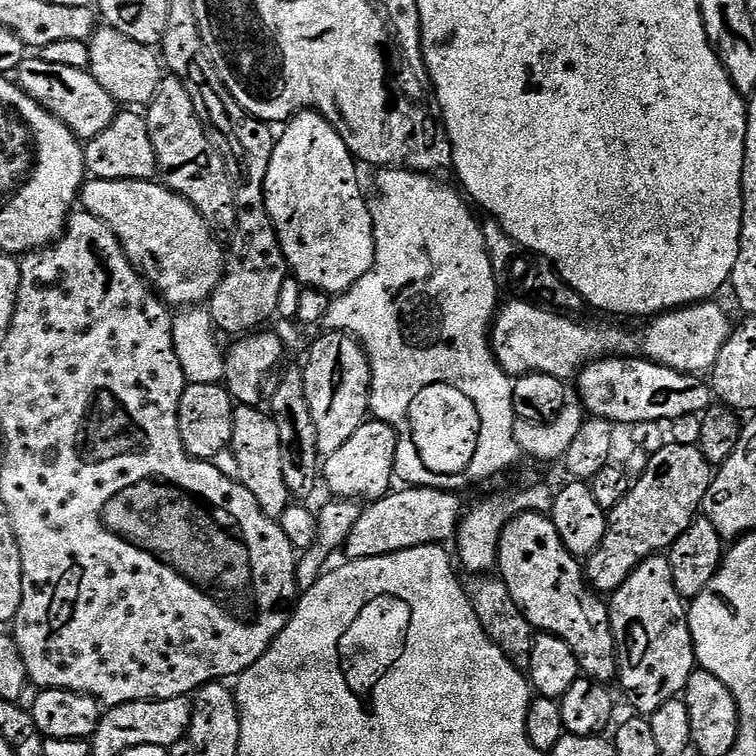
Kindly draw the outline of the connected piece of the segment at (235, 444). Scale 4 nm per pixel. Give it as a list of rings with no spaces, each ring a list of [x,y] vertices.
[[[237,406],[232,419],[230,448],[238,458],[239,484],[246,486],[246,490],[250,490],[250,494],[254,494],[254,498],[258,498],[258,506],[270,519],[279,521],[280,515],[290,506],[290,497],[286,478],[282,478],[282,438],[278,438],[278,426],[272,421],[271,415],[259,407]]]

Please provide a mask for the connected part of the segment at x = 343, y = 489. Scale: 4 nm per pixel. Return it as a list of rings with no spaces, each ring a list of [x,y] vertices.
[[[369,418],[362,426],[358,426],[358,430],[354,430],[346,446],[334,450],[334,454],[323,461],[322,484],[332,491],[331,495],[337,500],[371,502],[388,495],[393,487],[395,470],[396,431],[386,422]]]

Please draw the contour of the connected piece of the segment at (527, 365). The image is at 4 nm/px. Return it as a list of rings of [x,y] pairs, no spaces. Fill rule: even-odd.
[[[515,298],[507,301],[509,304],[499,309],[495,320],[492,322],[490,339],[492,341],[492,353],[496,355],[496,361],[503,366],[509,376],[527,376],[539,374],[542,376],[553,376],[559,380],[568,382],[572,376],[575,377],[585,366],[593,364],[595,360],[605,358],[632,358],[641,348],[643,359],[650,360],[654,364],[664,364],[667,368],[673,368],[678,372],[689,374],[707,373],[716,364],[718,354],[722,346],[728,340],[734,324],[728,321],[728,316],[716,305],[716,302],[705,302],[703,304],[689,304],[686,308],[677,308],[671,312],[663,313],[655,318],[649,319],[644,328],[644,337],[639,340],[631,336],[624,328],[611,328],[608,324],[579,324],[572,320],[571,315],[553,312],[541,308],[527,300]]]

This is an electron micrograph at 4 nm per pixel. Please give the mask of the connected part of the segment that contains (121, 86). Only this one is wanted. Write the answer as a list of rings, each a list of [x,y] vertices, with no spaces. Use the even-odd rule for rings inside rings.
[[[107,26],[97,27],[87,45],[92,77],[100,83],[102,90],[116,99],[117,105],[146,106],[152,101],[162,79],[162,60],[149,45],[134,42],[134,38],[126,38],[126,34]]]

